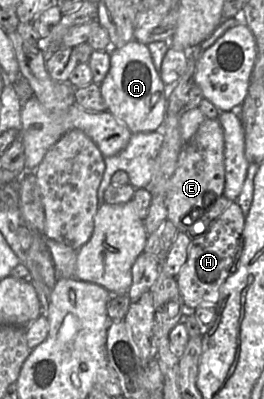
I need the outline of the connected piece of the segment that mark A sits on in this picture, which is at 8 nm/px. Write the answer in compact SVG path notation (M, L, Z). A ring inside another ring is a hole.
M134 39L109 51L110 69L99 85L108 111L132 134L161 130L167 115L169 88L155 69L148 46Z

